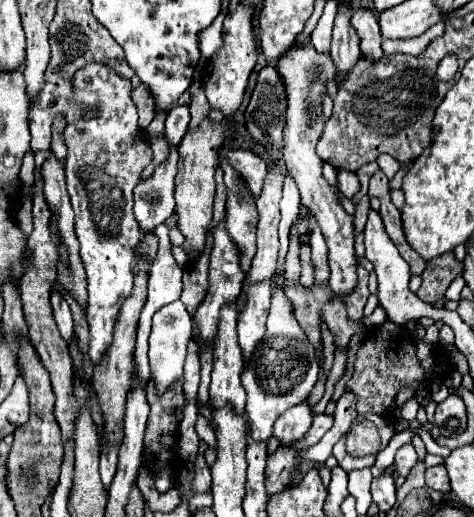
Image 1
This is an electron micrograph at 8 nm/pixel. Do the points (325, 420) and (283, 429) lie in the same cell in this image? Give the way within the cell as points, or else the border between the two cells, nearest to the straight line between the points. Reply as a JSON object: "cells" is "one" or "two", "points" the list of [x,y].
{"cells":"two","points":[[291,447],[292,444],[298,443],[301,439],[303,439],[303,437],[306,435],[306,432],[308,432],[313,422],[313,414]]}

